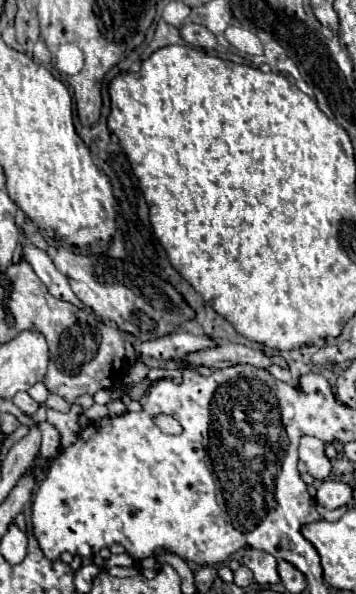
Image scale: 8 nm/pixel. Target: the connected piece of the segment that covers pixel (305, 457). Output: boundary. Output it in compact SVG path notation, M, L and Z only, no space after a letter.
M304 436L300 440L300 460L306 462L308 474L312 474L316 480L326 480L330 476L332 464L324 454L324 442L320 442L318 438Z

